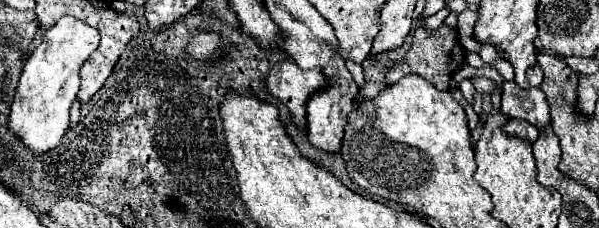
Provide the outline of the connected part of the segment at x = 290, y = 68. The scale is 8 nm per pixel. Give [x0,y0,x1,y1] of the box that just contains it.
[266,60,330,130]

